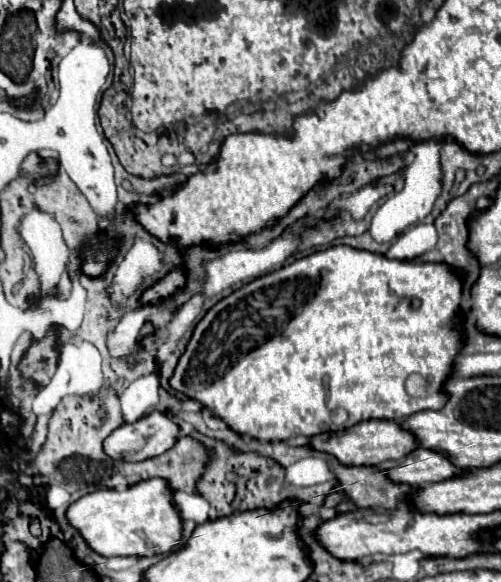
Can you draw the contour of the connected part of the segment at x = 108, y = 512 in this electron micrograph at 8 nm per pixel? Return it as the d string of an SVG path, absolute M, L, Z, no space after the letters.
M146 479L126 491L104 489L84 495L66 511L70 523L82 533L88 545L104 555L166 555L180 545L182 517L174 505L174 491L166 479Z

